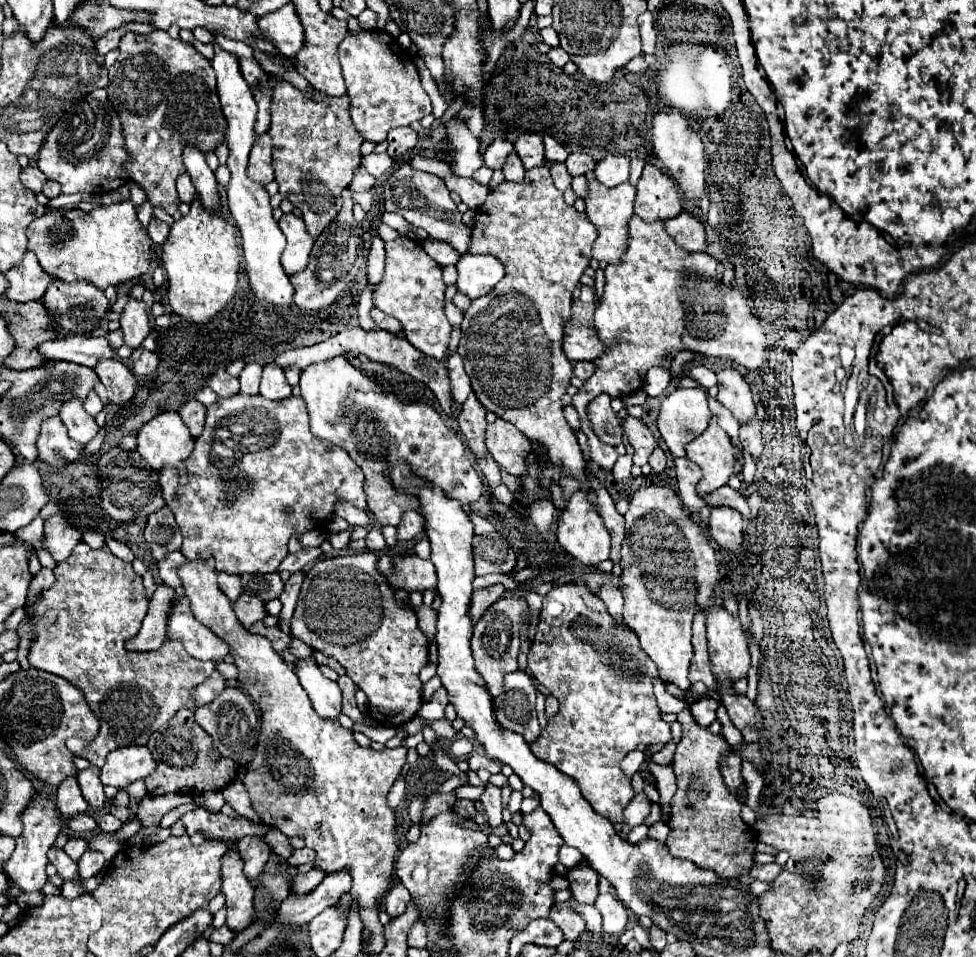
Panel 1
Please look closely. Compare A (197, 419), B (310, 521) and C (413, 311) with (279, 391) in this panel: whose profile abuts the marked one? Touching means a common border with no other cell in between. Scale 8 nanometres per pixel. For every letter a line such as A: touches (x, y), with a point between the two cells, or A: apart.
A: apart
B: touches (274, 400)
C: apart

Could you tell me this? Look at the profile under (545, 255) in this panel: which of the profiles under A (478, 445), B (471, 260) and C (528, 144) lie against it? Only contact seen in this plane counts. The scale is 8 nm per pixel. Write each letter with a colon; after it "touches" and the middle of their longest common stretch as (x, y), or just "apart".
A: touches (479, 401)
B: touches (499, 262)
C: touches (536, 167)

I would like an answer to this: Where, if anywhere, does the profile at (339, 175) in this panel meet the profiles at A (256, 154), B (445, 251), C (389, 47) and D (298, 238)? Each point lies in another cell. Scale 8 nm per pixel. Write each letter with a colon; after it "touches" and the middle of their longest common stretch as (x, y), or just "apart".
A: touches (271, 155)
B: apart
C: touches (352, 120)
D: touches (306, 227)

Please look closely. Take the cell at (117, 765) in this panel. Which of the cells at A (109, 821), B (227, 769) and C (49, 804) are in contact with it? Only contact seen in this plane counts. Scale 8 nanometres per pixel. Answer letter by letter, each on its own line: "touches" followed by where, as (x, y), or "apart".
A: apart
B: touches (153, 758)
C: apart

